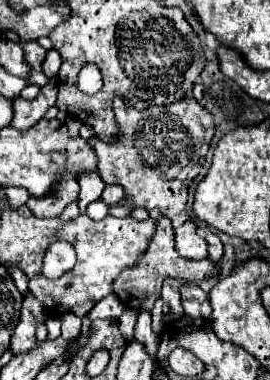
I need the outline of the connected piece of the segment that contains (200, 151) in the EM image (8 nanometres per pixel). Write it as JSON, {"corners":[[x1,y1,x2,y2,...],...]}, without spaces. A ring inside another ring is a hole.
{"corners":[[186,96,180,102,174,102,170,106,150,106,148,110,134,110,134,108,126,106,124,100,116,98,114,114,116,114,116,122,120,126,118,142,106,144,98,138,88,140,90,146,98,154,100,178,104,180,104,184,120,184,126,190,124,198,130,200,128,206,144,208,148,212,158,208,162,216,170,218,170,222,174,226,174,234,176,234,176,250,182,258,188,258,188,260,208,258,208,244,204,242,204,238,198,236,196,224,192,222,192,218,188,214,188,190,190,190,190,184,200,174,200,168,206,160,206,152,208,152,212,136,214,136,212,114,206,108,202,108,192,96]]}

